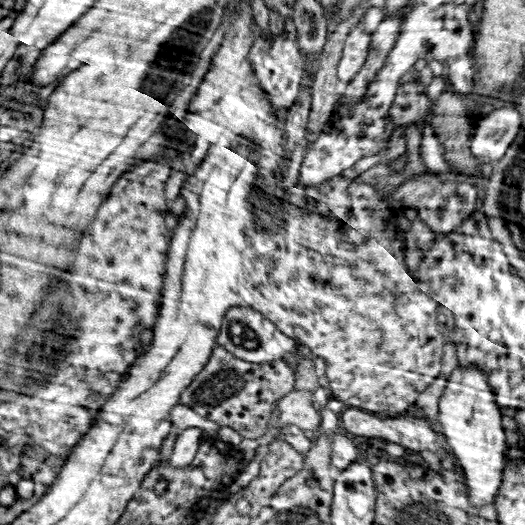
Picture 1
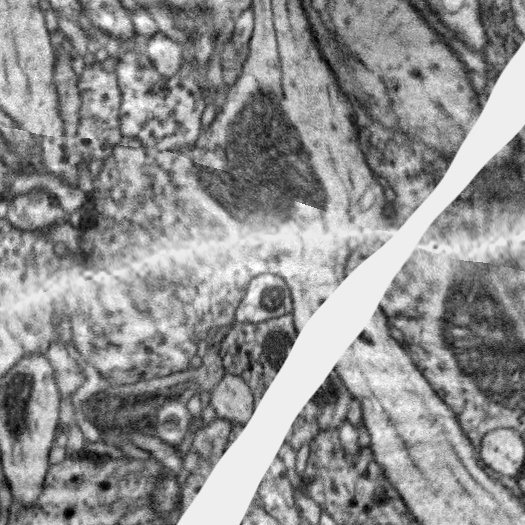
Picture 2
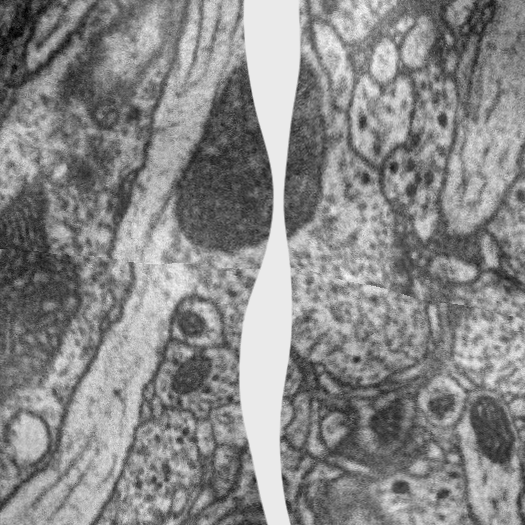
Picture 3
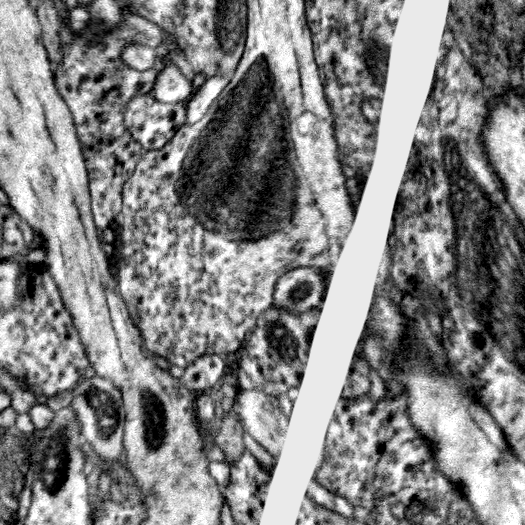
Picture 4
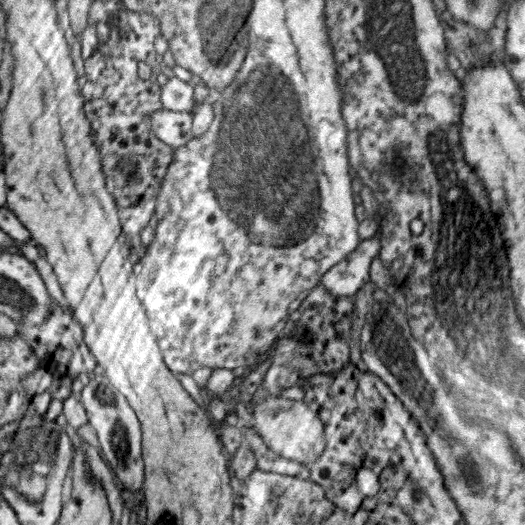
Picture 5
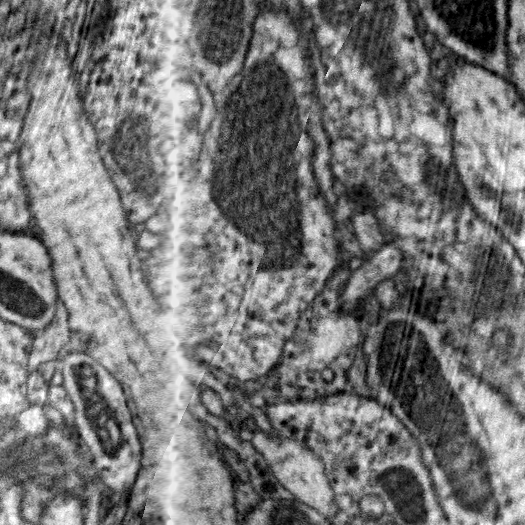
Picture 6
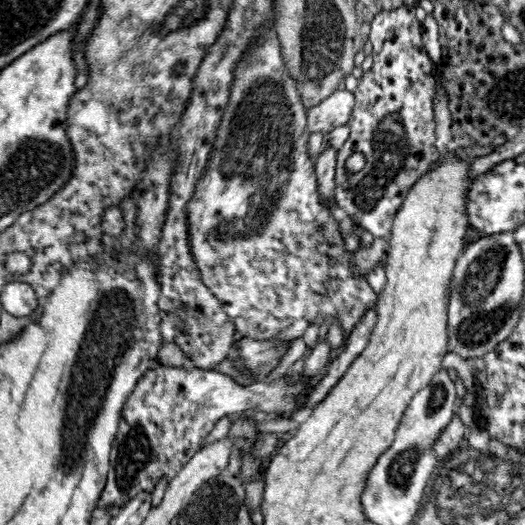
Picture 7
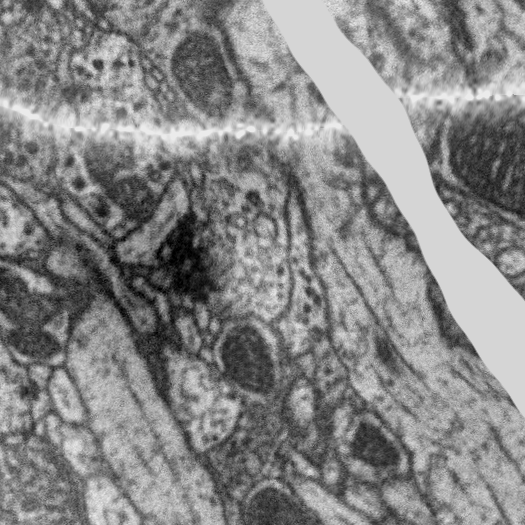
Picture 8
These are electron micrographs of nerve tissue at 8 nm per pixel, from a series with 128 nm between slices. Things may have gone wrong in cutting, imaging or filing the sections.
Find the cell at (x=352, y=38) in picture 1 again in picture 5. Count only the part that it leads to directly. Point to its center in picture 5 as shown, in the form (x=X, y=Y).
(x=178, y=96)

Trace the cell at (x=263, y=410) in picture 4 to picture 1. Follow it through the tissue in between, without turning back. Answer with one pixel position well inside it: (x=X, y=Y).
(x=294, y=410)

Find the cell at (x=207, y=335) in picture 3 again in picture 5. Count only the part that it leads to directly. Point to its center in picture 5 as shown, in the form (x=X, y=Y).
(x=345, y=279)

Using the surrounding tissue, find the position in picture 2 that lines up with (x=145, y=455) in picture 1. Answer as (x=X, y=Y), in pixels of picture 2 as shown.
(x=393, y=459)

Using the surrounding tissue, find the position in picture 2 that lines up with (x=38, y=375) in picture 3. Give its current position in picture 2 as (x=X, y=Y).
(x=490, y=400)

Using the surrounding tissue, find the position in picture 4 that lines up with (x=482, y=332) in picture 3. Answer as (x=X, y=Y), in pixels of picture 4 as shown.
(x=67, y=316)

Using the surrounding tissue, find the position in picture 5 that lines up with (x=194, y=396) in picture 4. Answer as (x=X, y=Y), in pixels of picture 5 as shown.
(x=202, y=410)

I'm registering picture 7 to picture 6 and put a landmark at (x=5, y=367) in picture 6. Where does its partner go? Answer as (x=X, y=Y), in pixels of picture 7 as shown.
(x=511, y=398)

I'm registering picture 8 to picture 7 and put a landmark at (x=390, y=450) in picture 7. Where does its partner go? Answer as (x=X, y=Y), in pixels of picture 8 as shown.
(x=107, y=458)

